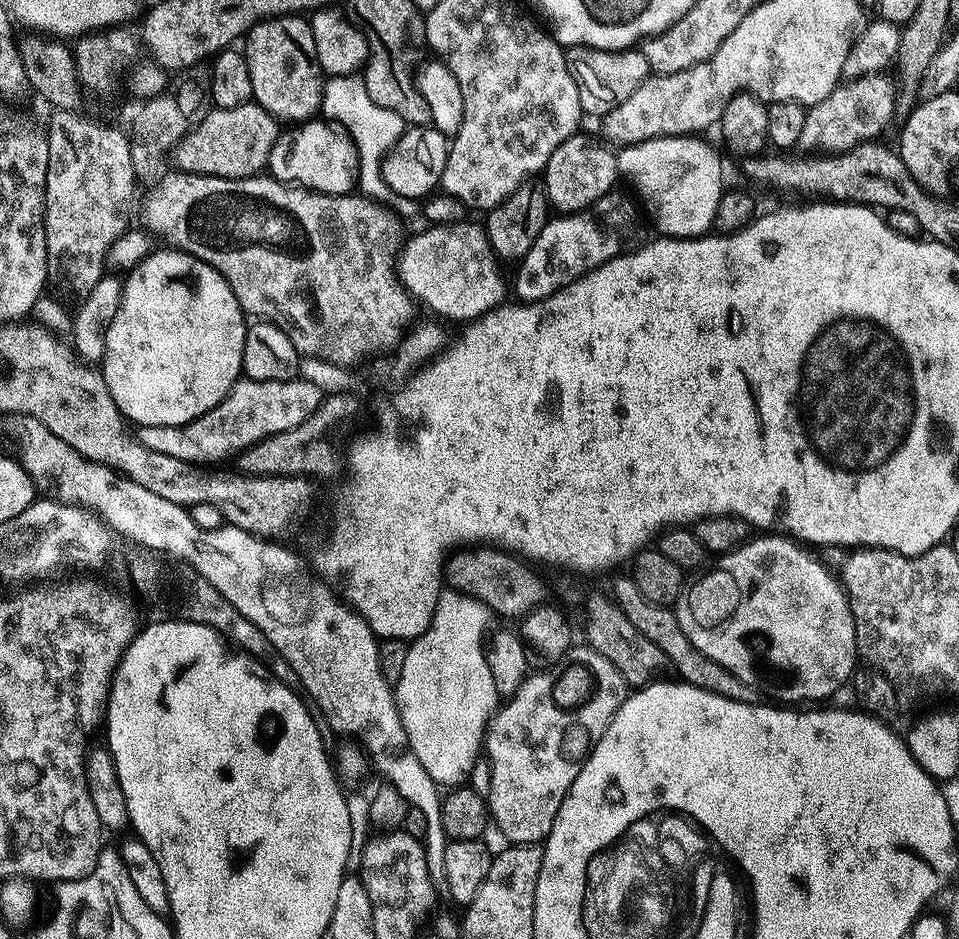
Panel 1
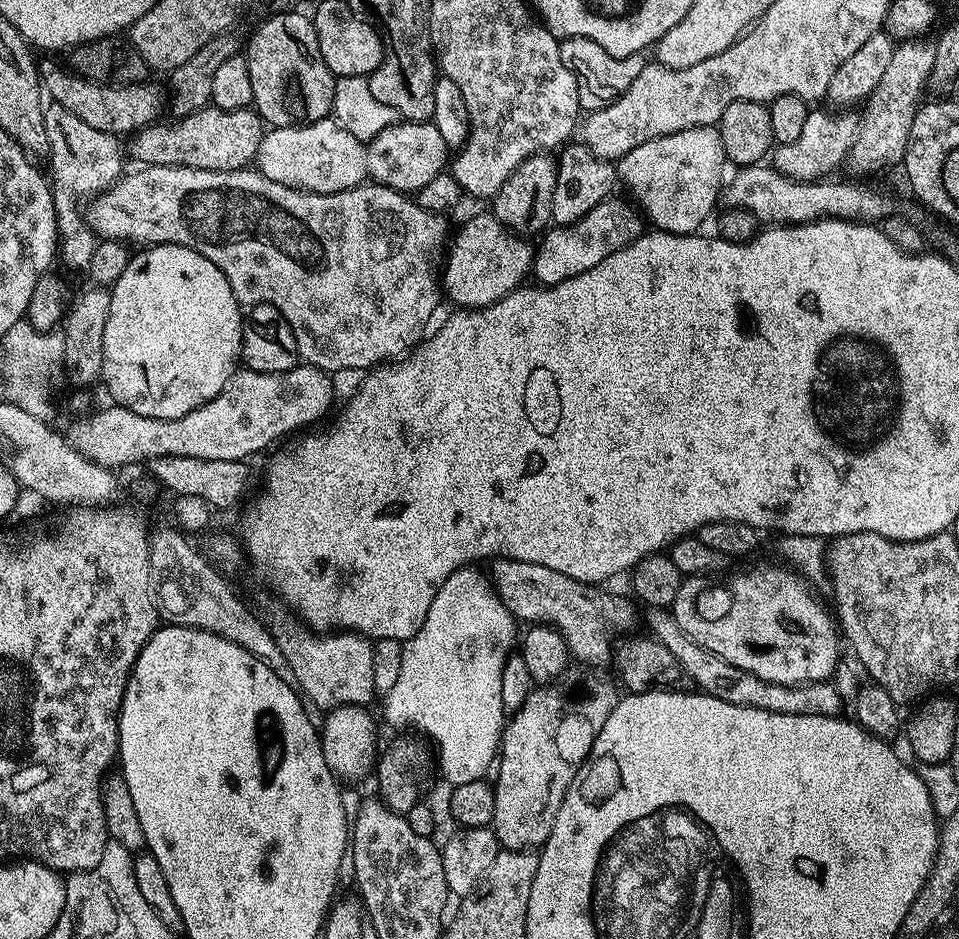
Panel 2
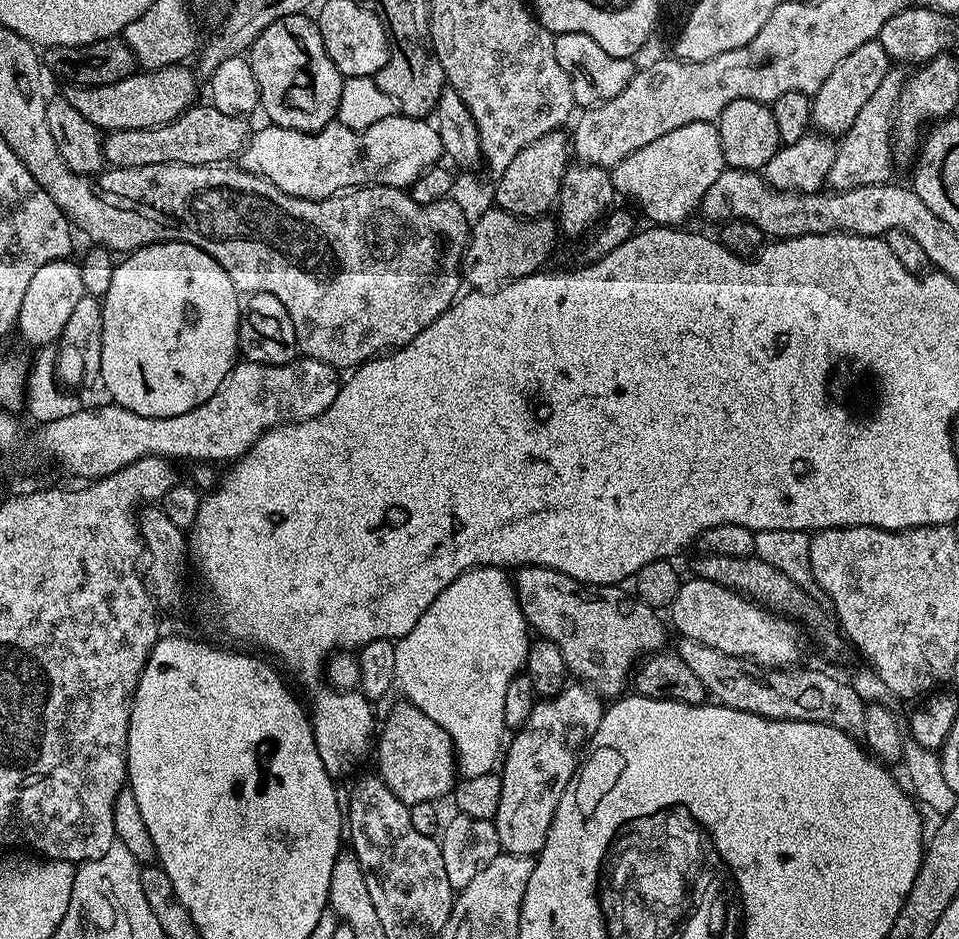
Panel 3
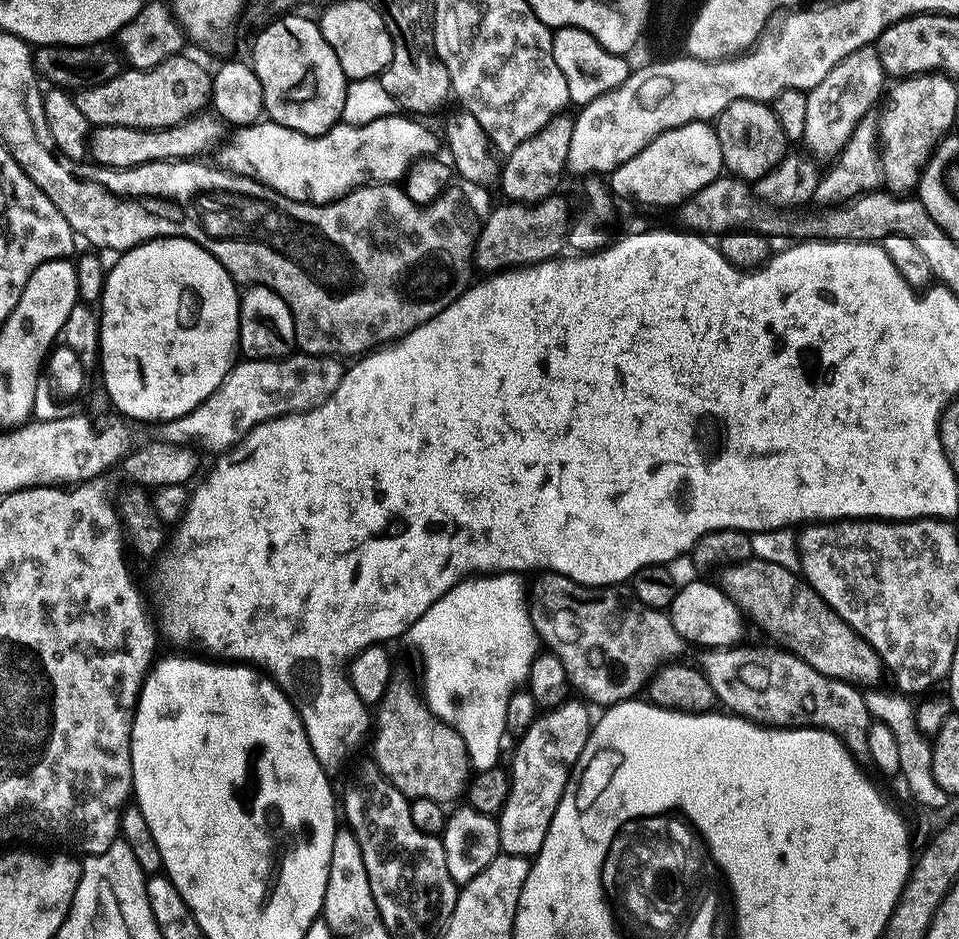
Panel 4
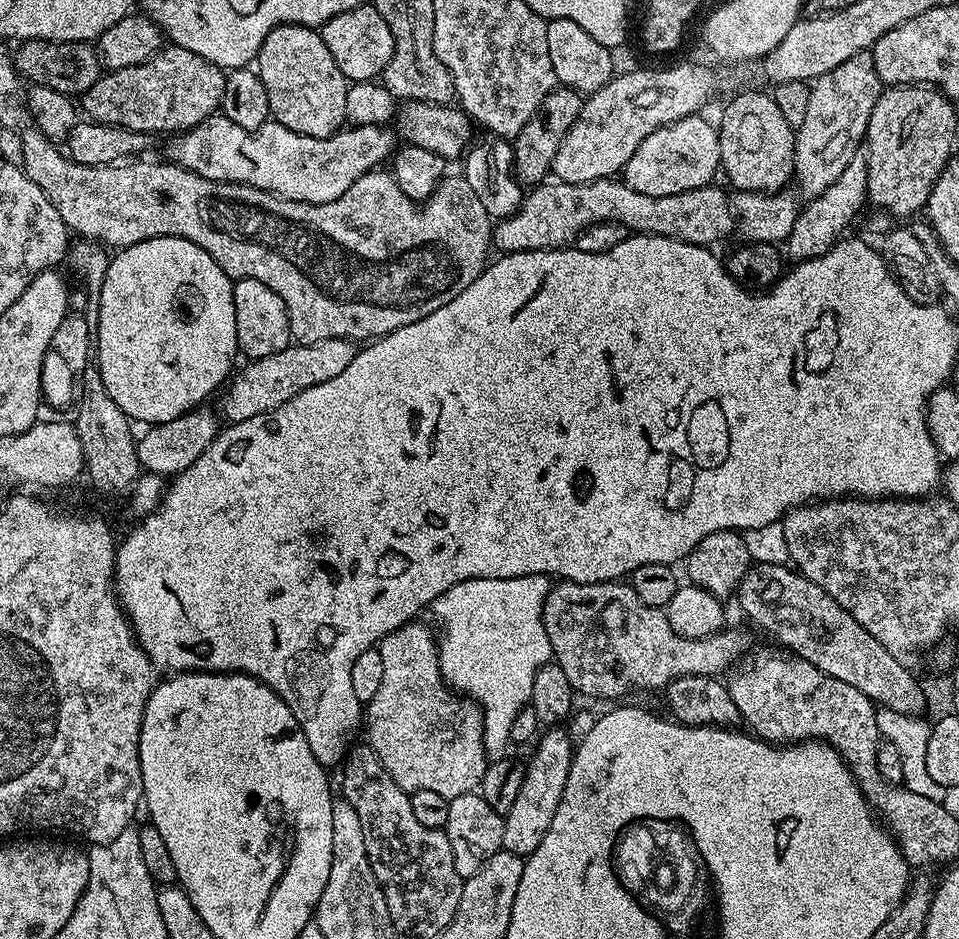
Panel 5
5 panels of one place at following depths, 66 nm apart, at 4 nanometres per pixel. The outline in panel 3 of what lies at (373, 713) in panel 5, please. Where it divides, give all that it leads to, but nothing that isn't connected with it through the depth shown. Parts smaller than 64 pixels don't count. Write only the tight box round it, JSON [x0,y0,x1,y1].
[375,702,458,806]

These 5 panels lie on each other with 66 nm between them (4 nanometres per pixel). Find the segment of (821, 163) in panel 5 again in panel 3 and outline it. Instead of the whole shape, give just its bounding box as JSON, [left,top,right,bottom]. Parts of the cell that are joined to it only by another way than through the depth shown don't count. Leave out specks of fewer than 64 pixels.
[812,39,889,137]

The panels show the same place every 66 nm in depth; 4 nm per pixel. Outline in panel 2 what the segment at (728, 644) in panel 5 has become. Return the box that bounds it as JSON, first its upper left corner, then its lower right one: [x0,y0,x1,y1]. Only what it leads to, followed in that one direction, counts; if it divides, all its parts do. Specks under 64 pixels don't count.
[490,558,637,666]

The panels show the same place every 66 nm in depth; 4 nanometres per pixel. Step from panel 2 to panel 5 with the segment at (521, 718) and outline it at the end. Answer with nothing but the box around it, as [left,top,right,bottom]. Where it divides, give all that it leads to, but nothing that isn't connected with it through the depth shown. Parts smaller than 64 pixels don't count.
[502,726,574,858]

